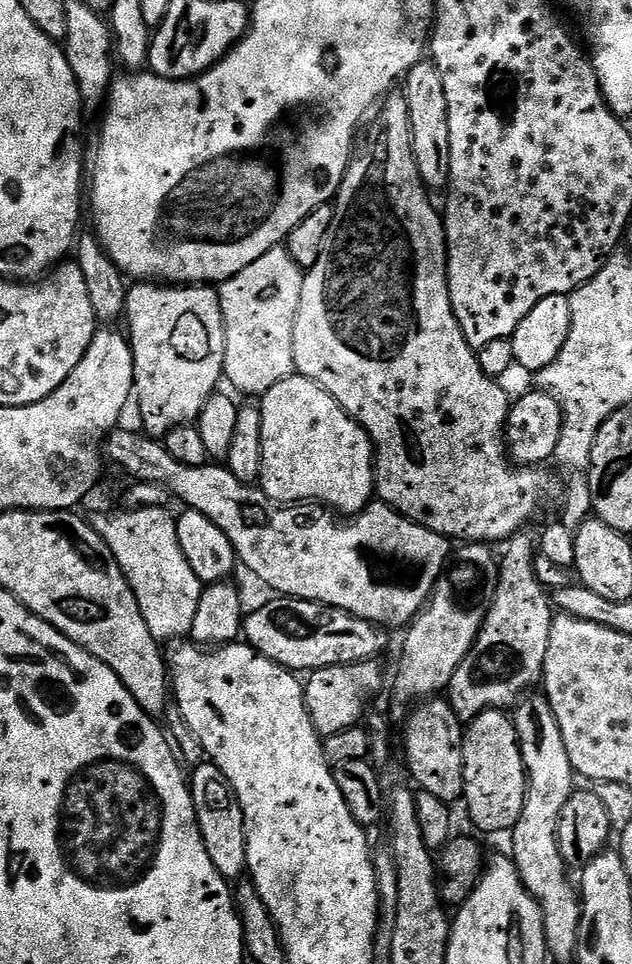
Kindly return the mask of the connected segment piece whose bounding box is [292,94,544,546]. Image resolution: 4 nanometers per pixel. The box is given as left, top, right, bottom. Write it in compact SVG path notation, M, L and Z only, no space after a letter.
M388 94L379 105L380 113L364 140L364 149L357 151L348 162L348 169L332 210L332 225L324 239L322 254L318 262L304 273L302 302L298 302L298 314L294 318L294 362L296 372L310 378L322 386L346 410L351 420L356 420L368 431L374 449L376 466L375 495L388 504L395 512L400 512L407 520L426 526L448 537L452 542L483 542L495 545L495 540L507 542L518 532L525 531L532 515L540 508L544 500L544 476L539 467L517 466L512 463L506 447L506 429L508 427L508 409L510 399L499 388L493 377L480 369L480 357L466 342L458 318L450 306L448 289L448 239L444 237L444 222L438 208L432 205L429 189L420 177L418 162L412 149L412 131L410 130L410 110L406 106L403 94Z

